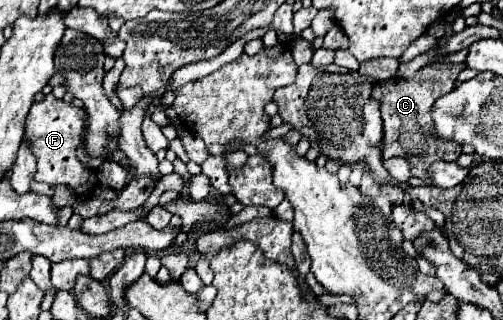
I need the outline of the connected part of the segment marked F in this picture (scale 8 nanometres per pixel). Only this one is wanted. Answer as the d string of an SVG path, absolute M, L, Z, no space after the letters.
M48 93L42 101L32 103L28 117L26 117L26 139L30 145L30 151L36 155L36 181L44 181L50 185L66 185L74 189L76 193L84 195L86 185L90 181L90 171L78 161L76 147L82 143L84 137L84 125L86 115L82 107L74 107L72 103L66 103L64 99L56 99L52 93Z

